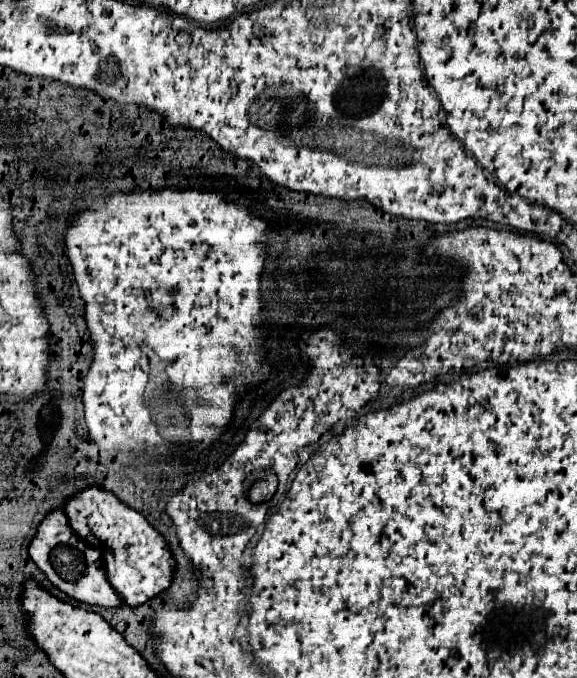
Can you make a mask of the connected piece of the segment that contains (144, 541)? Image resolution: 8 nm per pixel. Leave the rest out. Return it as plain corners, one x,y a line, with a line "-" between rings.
88,488
76,494
64,504
64,512
70,520
72,530
92,546
102,546
108,580
124,602
132,608
156,598
172,582
172,572
176,570
176,560
162,538
162,534
152,528
146,518
122,504
110,492
100,488

